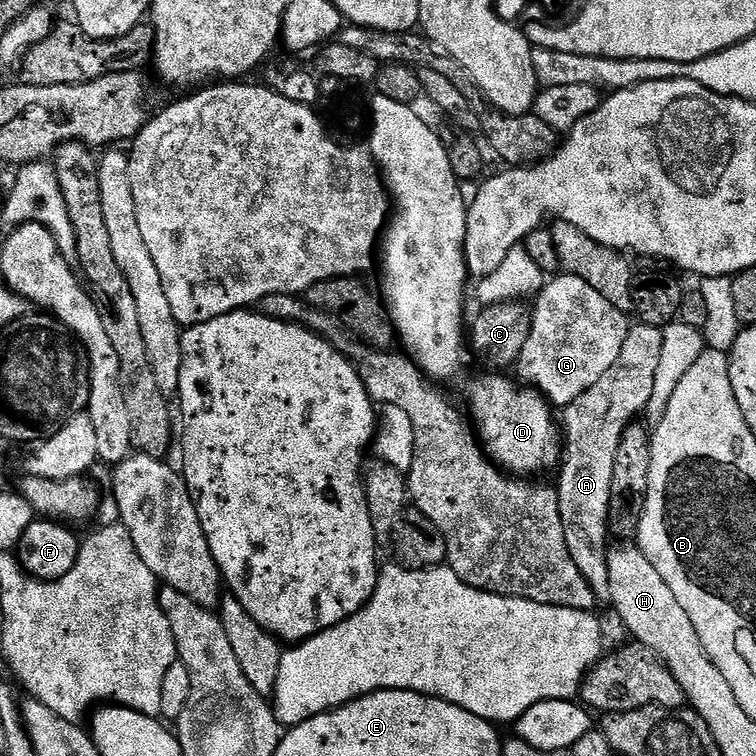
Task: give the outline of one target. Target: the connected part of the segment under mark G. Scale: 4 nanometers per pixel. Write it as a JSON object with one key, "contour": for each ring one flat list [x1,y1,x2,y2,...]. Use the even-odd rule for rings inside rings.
{"contour":[[559,275,543,285,535,297,536,305,531,305,530,336,516,359,514,372,549,404,563,410,617,361,630,321,626,313,610,306,590,282,582,282,577,276]]}

